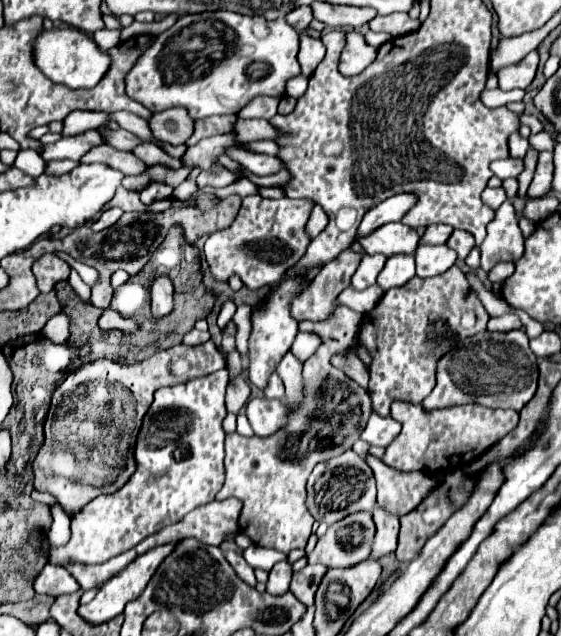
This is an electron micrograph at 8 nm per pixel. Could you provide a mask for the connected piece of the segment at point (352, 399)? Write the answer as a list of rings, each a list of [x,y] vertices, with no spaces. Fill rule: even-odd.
[[[338,304],[328,320],[304,320],[300,330],[316,332],[324,340],[316,354],[304,364],[304,402],[298,408],[288,410],[286,426],[272,436],[226,436],[226,482],[218,496],[234,496],[244,504],[238,526],[256,546],[276,548],[284,554],[306,546],[314,524],[314,518],[304,504],[306,480],[312,468],[332,454],[348,450],[368,424],[372,410],[368,390],[330,364],[334,352],[346,350],[350,342],[356,342],[360,320],[362,314],[344,304]],[[352,416],[366,416],[366,422],[362,418],[354,420]]]

